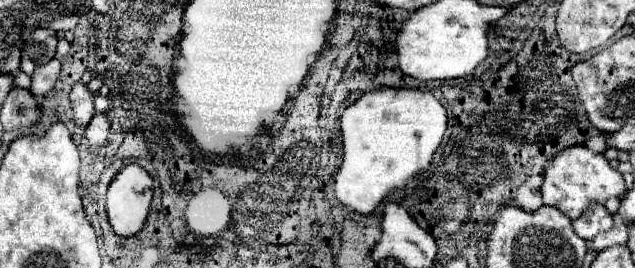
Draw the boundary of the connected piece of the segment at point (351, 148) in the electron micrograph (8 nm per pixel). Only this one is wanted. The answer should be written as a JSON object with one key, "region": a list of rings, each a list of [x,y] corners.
{"region":[[[378,88],[350,104],[342,118],[344,160],[336,174],[336,196],[344,206],[368,216],[392,190],[426,170],[446,132],[446,110],[432,92]]]}

